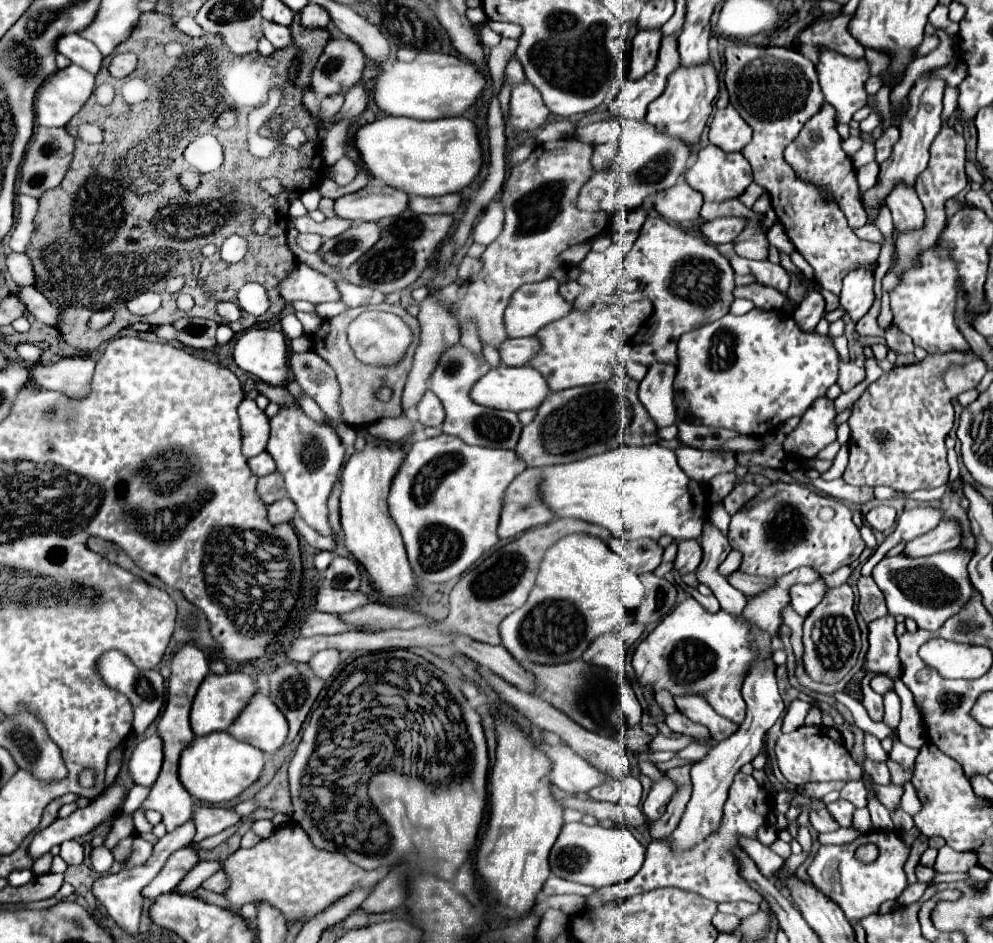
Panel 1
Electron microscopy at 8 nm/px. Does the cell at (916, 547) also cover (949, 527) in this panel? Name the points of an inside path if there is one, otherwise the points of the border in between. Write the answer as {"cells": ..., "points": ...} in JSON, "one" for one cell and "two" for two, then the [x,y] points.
{"cells":"one","points":[[923,549]]}

